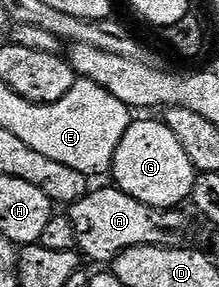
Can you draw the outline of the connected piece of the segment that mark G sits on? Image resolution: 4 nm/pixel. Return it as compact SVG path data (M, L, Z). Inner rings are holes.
M132 120L125 131L121 143L115 152L115 161L110 172L115 173L114 184L133 199L151 206L153 209L173 209L182 206L191 196L191 188L197 176L197 170L185 155L185 147L177 143L177 135L169 131L162 120Z

